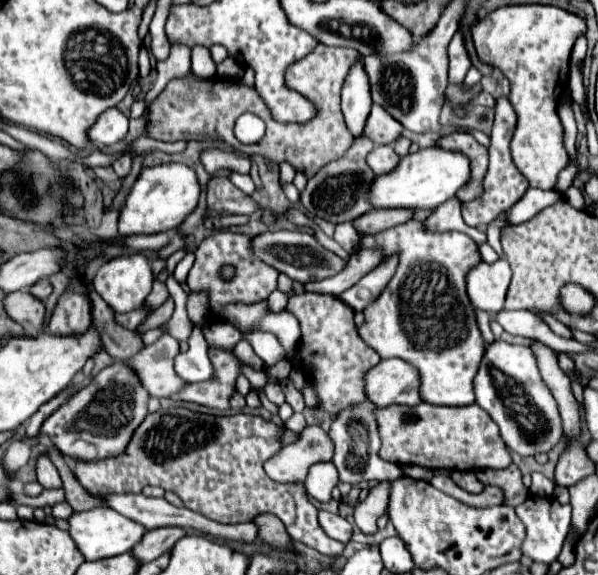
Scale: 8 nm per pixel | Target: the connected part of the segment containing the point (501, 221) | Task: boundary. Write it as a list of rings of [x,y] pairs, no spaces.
[[[508,213],[500,214],[494,221],[492,221],[487,228],[487,242],[491,247],[498,251],[498,255],[502,257],[502,246],[500,242],[500,233],[502,229],[508,226],[507,223]]]

